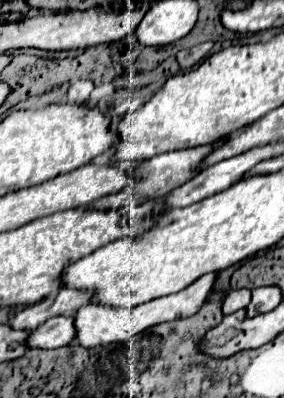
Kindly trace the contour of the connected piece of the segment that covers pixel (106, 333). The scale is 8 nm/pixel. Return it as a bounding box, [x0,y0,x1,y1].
[74,273,216,349]

